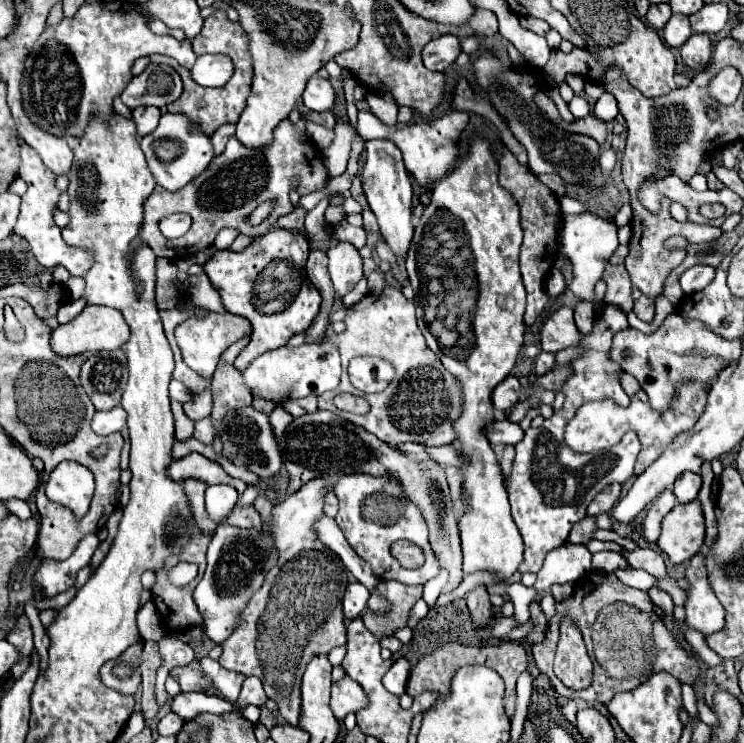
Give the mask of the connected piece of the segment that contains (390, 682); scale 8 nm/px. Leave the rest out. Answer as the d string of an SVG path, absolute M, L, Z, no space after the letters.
M406 658L398 660L392 664L392 668L384 674L382 678L382 684L388 692L400 696L406 692L406 682L408 682L408 674L410 674L410 664Z

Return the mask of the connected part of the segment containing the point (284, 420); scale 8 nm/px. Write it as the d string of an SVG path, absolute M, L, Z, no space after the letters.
M278 406L272 414L270 414L270 424L272 424L272 432L276 432L276 436L280 438L284 434L284 428L290 424L292 416L288 412L284 412L282 406Z

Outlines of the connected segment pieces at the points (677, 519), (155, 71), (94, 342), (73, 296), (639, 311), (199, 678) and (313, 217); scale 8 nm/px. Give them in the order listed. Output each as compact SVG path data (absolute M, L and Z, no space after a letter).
M700 502L676 504L664 522L662 534L658 538L658 546L664 554L668 554L672 564L682 564L690 560L704 544L704 514Z
M150 64L140 76L134 76L120 94L122 102L134 110L136 106L164 108L182 94L182 80L170 66Z
M86 304L80 316L70 320L68 324L54 328L52 350L58 352L60 356L74 356L74 354L84 354L84 352L100 352L100 350L118 350L128 342L128 336L130 336L130 328L124 316L120 316L120 312L108 306Z
M70 278L64 284L64 288L66 288L70 300L80 300L82 294L84 294L84 278Z
M642 296L636 304L634 304L634 310L632 310L640 320L644 322L650 322L654 318L654 302L646 296Z
M198 660L172 668L172 678L180 684L180 692L208 692L212 688L212 680L204 676Z
M331 195L322 198L314 210L306 214L304 226L306 230L310 232L310 236L314 238L314 244L326 244L326 242L328 242L328 236L326 236L326 232L324 232L324 210L326 210L326 206L329 205L331 198Z

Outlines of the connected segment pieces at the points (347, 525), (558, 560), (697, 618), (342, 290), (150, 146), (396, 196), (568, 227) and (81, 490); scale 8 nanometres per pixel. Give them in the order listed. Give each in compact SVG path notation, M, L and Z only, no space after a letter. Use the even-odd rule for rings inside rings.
M348 474L342 476L336 486L336 496L340 500L340 510L336 516L336 524L344 532L348 544L354 548L354 552L364 558L376 576L382 580L398 580L402 584L426 584L430 578L434 578L440 570L438 560L430 548L428 542L428 528L424 524L424 516L420 516L420 510L416 504L412 504L408 498L404 498L402 484L398 480L392 480L390 476L364 476L364 474ZM396 540L410 540L424 548L426 562L418 570L406 570L398 564L396 558L390 554L390 544Z
M564 542L562 546L548 552L534 588L538 592L550 590L552 584L576 582L592 572L592 554L584 544Z
M700 550L686 568L686 578L692 586L688 588L686 622L692 628L700 630L704 636L708 636L724 628L724 608L718 604L712 588L708 586L704 556L706 550Z
M338 242L328 252L328 272L338 296L348 294L364 276L362 274L362 258L358 250L350 242Z
M164 114L160 118L158 128L152 134L144 136L140 146L156 178L156 184L160 184L170 192L184 188L190 180L194 180L200 172L204 172L212 162L212 158L216 156L210 136L198 124L192 124L184 114Z
M370 140L366 142L366 164L362 168L362 186L368 198L370 210L376 214L378 226L386 244L392 248L396 256L406 256L408 246L412 242L412 184L408 170L402 162L402 152L392 140Z
M592 212L562 214L560 230L558 230L558 246L560 246L560 252L572 262L572 272L574 274L572 274L572 282L570 282L568 288L578 296L578 300L588 300L594 306L594 312L598 316L604 302L594 298L594 284L602 278L602 272L606 268L606 260L618 248L616 224L596 216Z
M62 462L50 474L46 496L72 510L88 510L92 500L92 472L76 462Z

